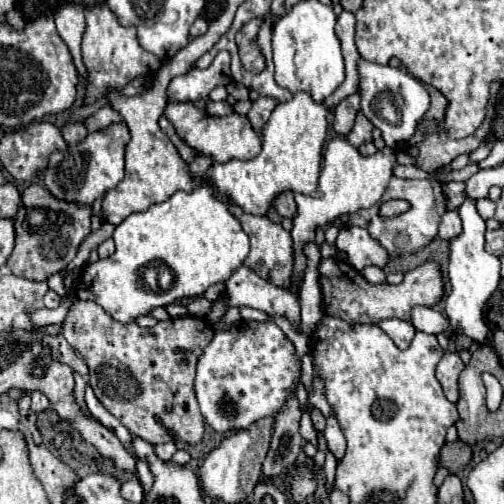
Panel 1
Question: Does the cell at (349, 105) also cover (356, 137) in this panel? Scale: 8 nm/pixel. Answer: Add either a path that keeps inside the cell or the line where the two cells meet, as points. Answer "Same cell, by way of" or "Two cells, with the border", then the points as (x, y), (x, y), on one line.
Two cells, with the border (346, 137), (347, 135), (349, 135), (349, 133), (351, 133), (356, 119), (356, 114), (360, 110)

